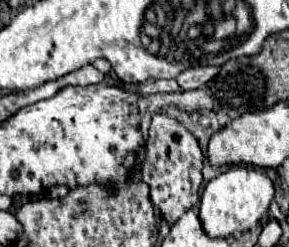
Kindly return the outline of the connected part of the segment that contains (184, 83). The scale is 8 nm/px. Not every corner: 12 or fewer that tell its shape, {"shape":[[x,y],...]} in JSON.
{"shape":[[217,66],[189,68],[177,76],[181,90],[197,90],[219,72]]}

